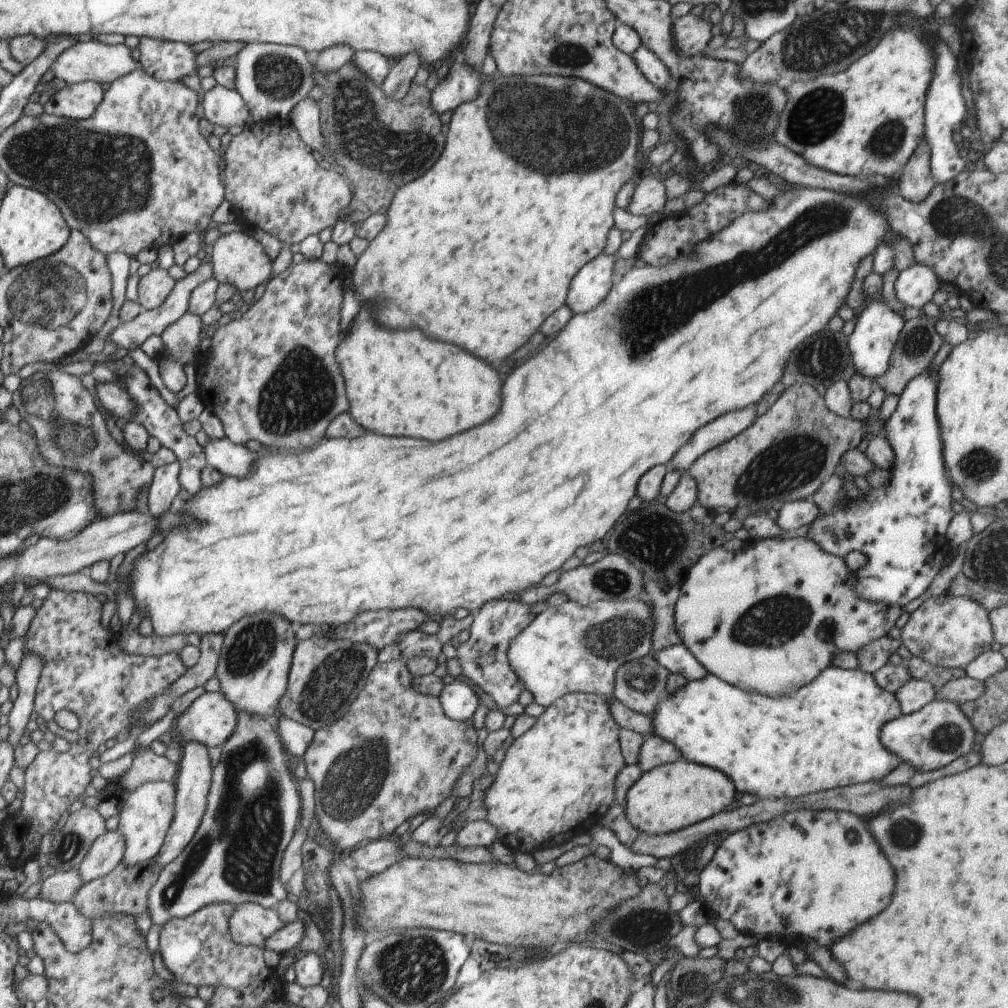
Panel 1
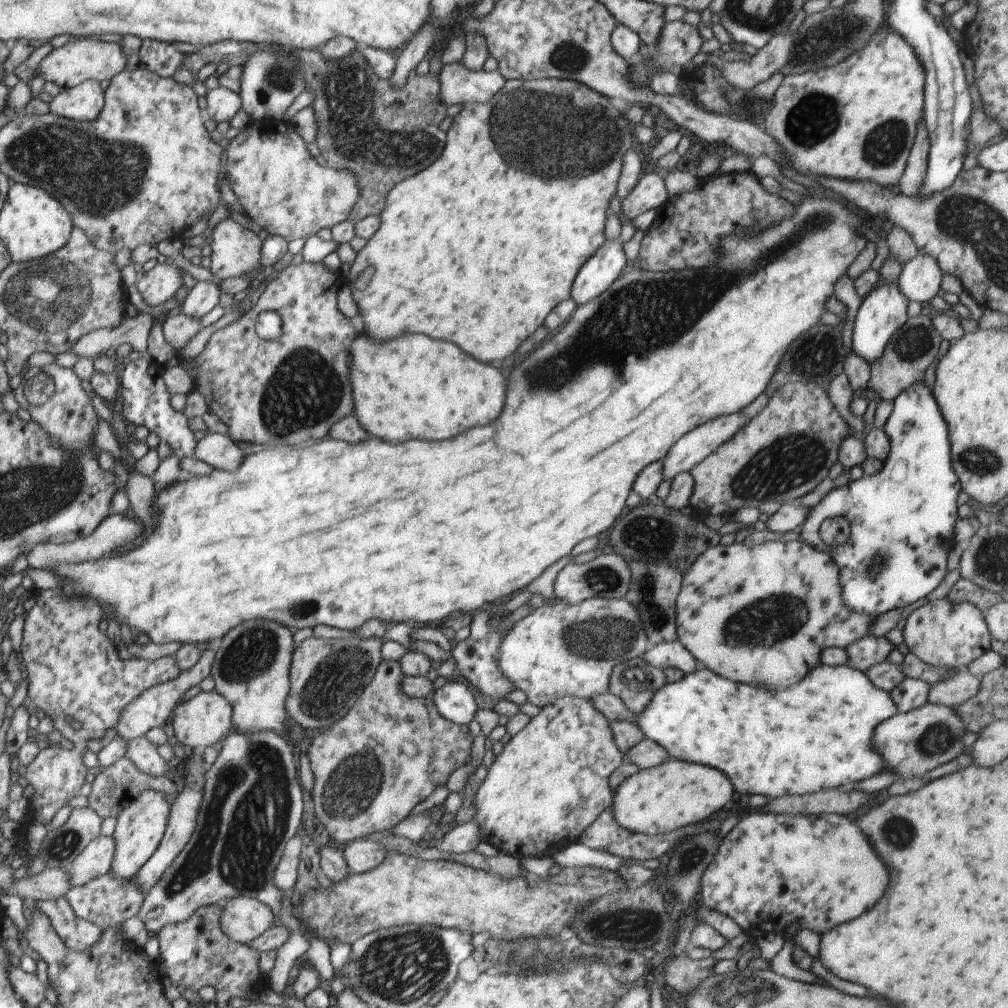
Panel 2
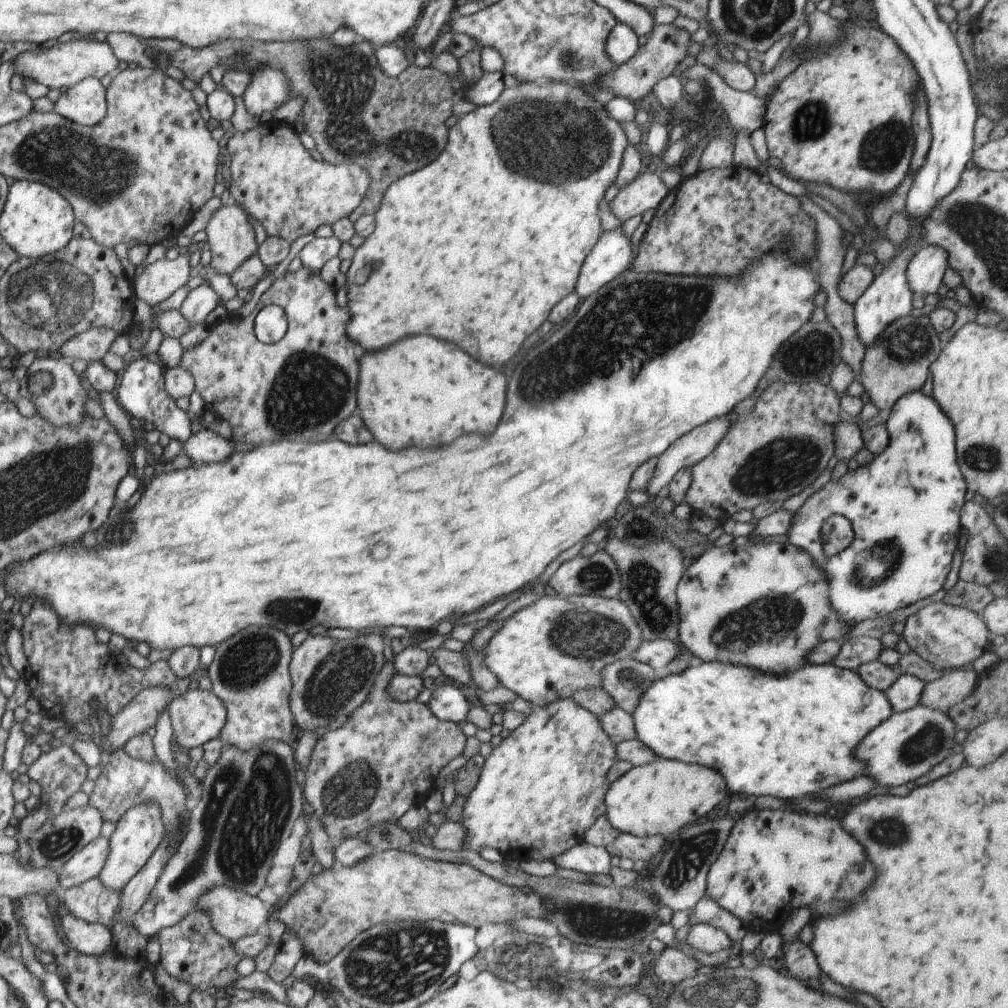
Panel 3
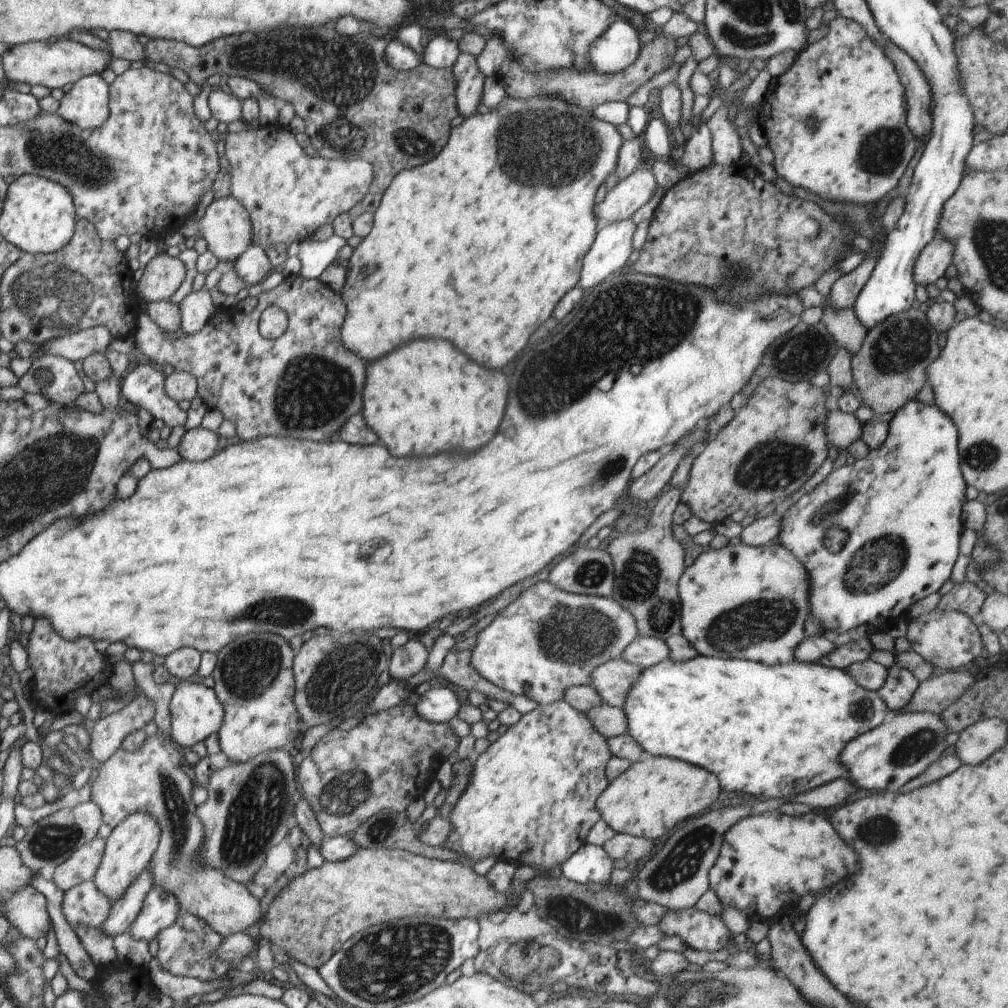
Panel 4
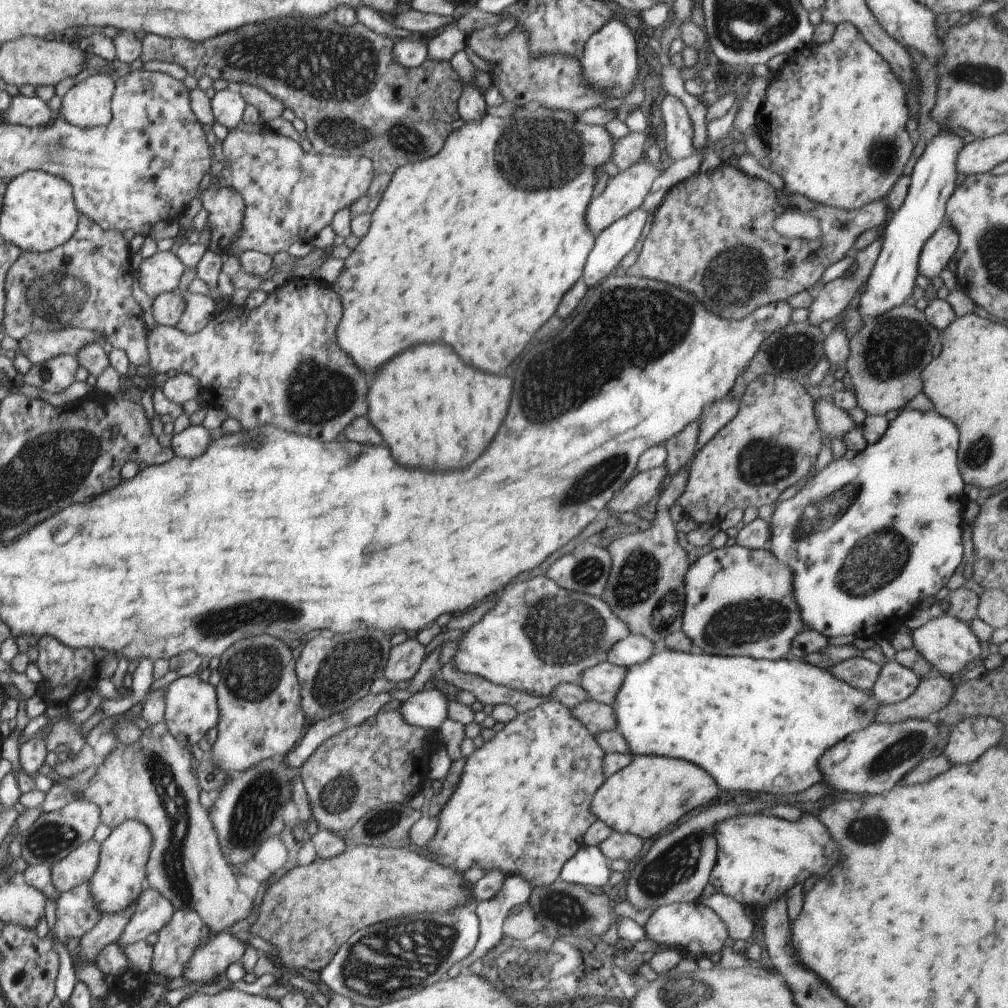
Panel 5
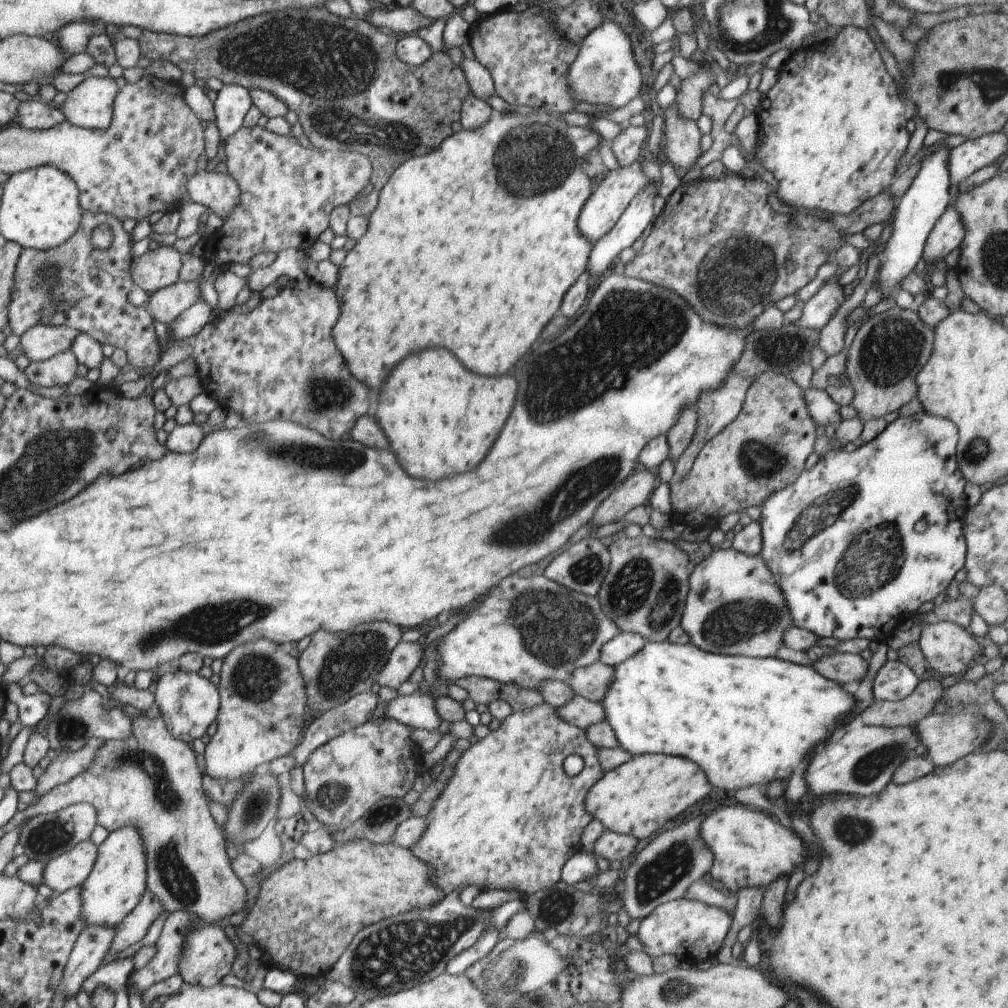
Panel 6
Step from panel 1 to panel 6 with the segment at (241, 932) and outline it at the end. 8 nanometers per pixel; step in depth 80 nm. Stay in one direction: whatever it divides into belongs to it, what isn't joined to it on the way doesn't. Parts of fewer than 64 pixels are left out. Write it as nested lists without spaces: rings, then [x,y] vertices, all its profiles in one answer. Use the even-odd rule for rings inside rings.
[[[140,712],[139,718],[133,720],[130,738],[107,740],[89,769],[70,782],[55,786],[26,810],[16,811],[10,822],[1,827],[2,834],[12,831],[25,819],[55,813],[76,803],[90,803],[96,809],[97,824],[104,826],[110,833],[126,825],[134,825],[142,832],[148,856],[148,890],[166,904],[169,913],[184,910],[194,913],[207,925],[223,924],[232,914],[246,911],[249,902],[247,890],[232,870],[232,860],[226,856],[224,834],[208,810],[202,790],[203,776],[196,762],[196,754],[188,743],[175,737],[162,718],[149,720],[145,712]]]

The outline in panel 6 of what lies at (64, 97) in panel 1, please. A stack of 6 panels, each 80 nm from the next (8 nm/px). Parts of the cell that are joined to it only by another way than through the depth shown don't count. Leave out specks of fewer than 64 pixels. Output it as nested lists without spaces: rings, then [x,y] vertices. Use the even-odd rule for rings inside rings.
[[[91,77],[80,82],[73,90],[67,92],[66,100],[59,106],[65,120],[70,124],[84,127],[85,129],[104,130],[112,123],[112,104],[117,98],[120,89],[116,79],[110,77]]]

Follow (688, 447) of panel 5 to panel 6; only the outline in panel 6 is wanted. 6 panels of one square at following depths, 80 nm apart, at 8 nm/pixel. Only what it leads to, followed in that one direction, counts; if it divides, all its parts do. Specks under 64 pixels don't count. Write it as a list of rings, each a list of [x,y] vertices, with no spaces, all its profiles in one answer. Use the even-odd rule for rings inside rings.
[[[690,407],[681,411],[679,421],[665,434],[669,444],[669,458],[674,464],[692,442],[696,427],[696,407]]]

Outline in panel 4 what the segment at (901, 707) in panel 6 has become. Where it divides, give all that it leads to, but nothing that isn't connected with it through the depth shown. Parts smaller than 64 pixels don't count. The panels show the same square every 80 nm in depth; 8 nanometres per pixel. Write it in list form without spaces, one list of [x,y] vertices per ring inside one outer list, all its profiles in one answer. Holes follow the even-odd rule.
[[[967,669],[943,671],[919,683],[912,700],[902,711],[928,711],[940,715],[954,704],[976,680]]]

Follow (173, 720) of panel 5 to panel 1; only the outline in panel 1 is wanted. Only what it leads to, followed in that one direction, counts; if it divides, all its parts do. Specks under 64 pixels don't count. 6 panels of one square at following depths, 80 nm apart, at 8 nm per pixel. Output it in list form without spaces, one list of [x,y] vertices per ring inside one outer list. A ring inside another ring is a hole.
[[[205,691],[175,719],[184,742],[198,741],[207,748],[228,742],[237,725],[235,706],[222,693]]]

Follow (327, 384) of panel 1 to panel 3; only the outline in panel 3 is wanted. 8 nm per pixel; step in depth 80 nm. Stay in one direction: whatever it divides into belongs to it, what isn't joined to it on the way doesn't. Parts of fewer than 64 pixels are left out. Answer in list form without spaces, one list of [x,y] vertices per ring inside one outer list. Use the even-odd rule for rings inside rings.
[[[302,266],[296,272],[287,272],[282,278],[277,279],[273,284],[263,292],[260,299],[252,311],[245,318],[237,318],[228,315],[224,321],[218,321],[210,326],[210,335],[201,344],[198,344],[192,350],[184,350],[180,366],[187,370],[195,380],[195,391],[202,396],[206,403],[206,409],[214,411],[219,420],[226,420],[231,426],[231,435],[238,442],[246,444],[268,444],[281,440],[298,441],[304,443],[319,443],[326,438],[333,437],[333,430],[346,420],[354,410],[356,410],[356,384],[358,384],[358,358],[356,358],[356,344],[348,338],[347,326],[351,322],[351,314],[348,308],[341,308],[336,305],[336,289],[326,283],[320,277],[320,271],[312,271]],[[268,305],[278,305],[285,310],[287,315],[287,331],[282,340],[275,343],[264,344],[258,340],[254,332],[254,318],[262,308]]]

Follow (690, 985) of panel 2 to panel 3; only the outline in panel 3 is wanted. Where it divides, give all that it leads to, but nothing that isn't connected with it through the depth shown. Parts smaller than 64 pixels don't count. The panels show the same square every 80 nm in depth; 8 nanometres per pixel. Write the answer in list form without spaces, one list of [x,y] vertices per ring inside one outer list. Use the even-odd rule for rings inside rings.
[[[668,947],[664,953],[656,958],[652,958],[654,962],[655,974],[660,978],[662,983],[672,984],[676,986],[682,981],[693,978],[698,974],[699,963],[694,957],[686,956],[686,954]]]

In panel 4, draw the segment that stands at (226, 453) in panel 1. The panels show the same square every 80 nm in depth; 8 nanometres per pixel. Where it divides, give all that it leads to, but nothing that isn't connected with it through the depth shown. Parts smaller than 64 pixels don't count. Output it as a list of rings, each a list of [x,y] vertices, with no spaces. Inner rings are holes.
[[[200,426],[185,431],[177,451],[182,460],[200,462],[212,458],[221,449],[223,441],[217,433]]]

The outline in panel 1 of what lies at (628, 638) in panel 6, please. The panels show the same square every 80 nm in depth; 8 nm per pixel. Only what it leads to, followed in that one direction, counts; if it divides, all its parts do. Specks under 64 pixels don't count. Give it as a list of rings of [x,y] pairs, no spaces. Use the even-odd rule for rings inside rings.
[[[682,643],[651,654],[664,668],[671,673],[685,676],[688,682],[702,680],[708,674],[704,666]]]

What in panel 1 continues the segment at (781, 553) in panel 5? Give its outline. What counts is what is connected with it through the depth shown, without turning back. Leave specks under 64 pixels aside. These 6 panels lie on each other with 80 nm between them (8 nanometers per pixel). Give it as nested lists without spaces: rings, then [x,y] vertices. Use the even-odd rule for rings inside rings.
[[[928,369],[918,373],[910,382],[906,385],[906,388],[899,395],[899,402],[896,410],[890,416],[890,418],[885,422],[884,432],[889,440],[890,446],[895,452],[895,463],[893,468],[890,470],[891,478],[882,485],[881,489],[872,489],[869,494],[865,494],[865,500],[862,502],[856,501],[856,499],[846,498],[844,496],[843,502],[836,507],[829,515],[820,516],[810,525],[809,532],[807,537],[812,539],[820,548],[823,548],[826,552],[835,554],[836,556],[844,558],[852,550],[859,550],[863,552],[868,557],[868,562],[864,568],[853,572],[853,585],[855,586],[855,591],[859,596],[859,599],[868,599],[871,603],[886,603],[888,608],[898,605],[904,606],[908,604],[914,598],[918,598],[925,590],[930,586],[930,583],[936,574],[940,572],[943,568],[942,563],[944,558],[950,554],[951,549],[953,548],[946,537],[946,529],[950,520],[955,515],[952,511],[951,498],[952,492],[949,482],[951,479],[947,474],[945,469],[945,462],[943,460],[942,451],[943,451],[943,442],[941,439],[941,428],[937,419],[937,408],[936,408],[936,397],[937,397],[937,388],[938,381],[936,377],[931,377],[929,375]]]

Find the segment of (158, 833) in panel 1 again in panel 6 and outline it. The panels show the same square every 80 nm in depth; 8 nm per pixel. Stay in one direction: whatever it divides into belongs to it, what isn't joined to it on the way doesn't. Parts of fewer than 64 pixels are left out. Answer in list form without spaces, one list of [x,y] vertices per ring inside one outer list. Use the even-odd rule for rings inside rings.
[[[134,825],[112,831],[98,846],[97,864],[81,886],[83,919],[90,925],[108,925],[116,928],[137,908],[148,890],[148,856],[146,840]]]

